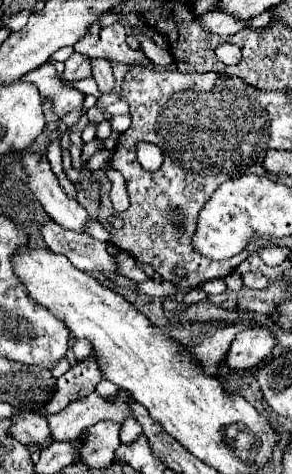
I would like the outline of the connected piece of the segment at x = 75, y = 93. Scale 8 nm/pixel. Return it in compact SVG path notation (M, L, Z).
M46 63L30 73L26 73L22 77L22 81L28 81L28 83L34 83L40 91L40 95L44 99L50 99L54 101L54 113L62 119L68 111L74 111L74 109L82 109L82 101L84 101L84 93L80 93L78 89L72 89L68 87L56 73L54 65L52 63Z

